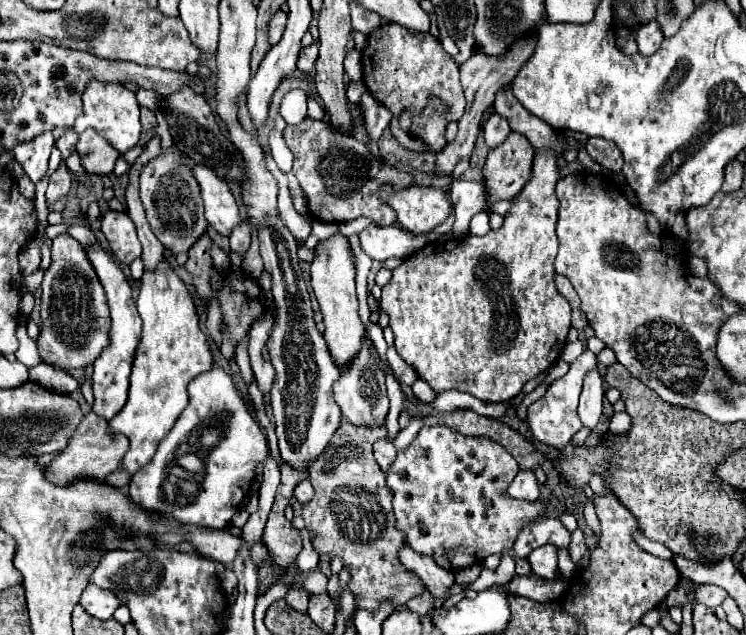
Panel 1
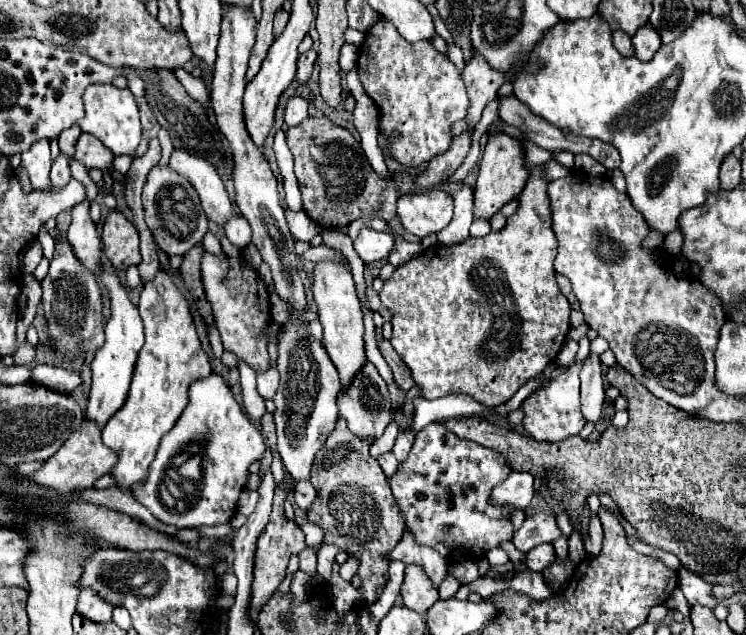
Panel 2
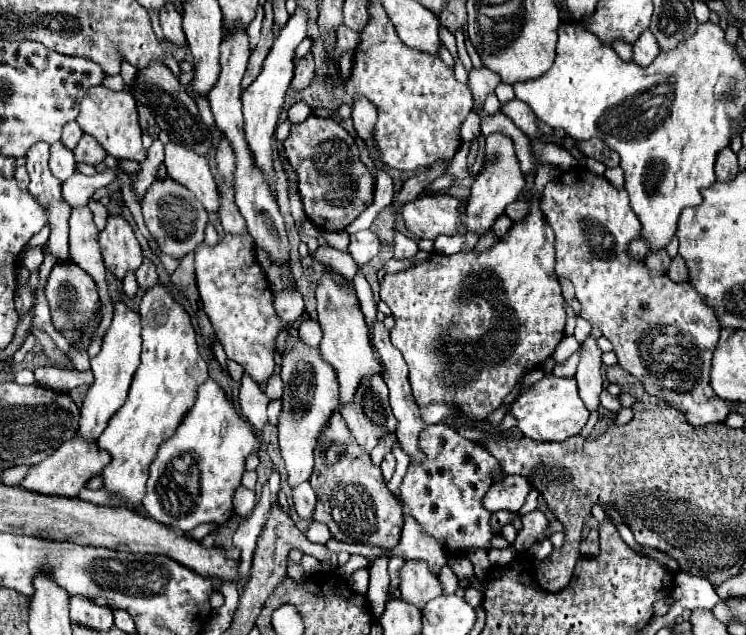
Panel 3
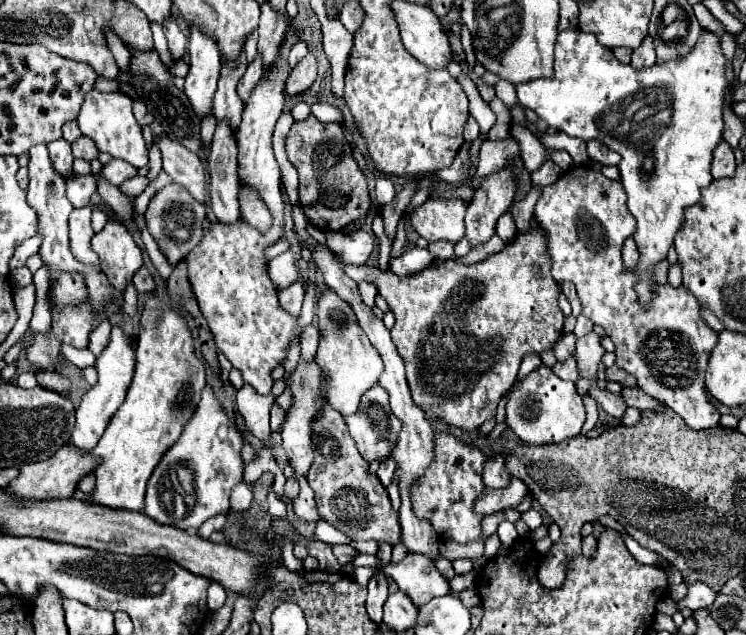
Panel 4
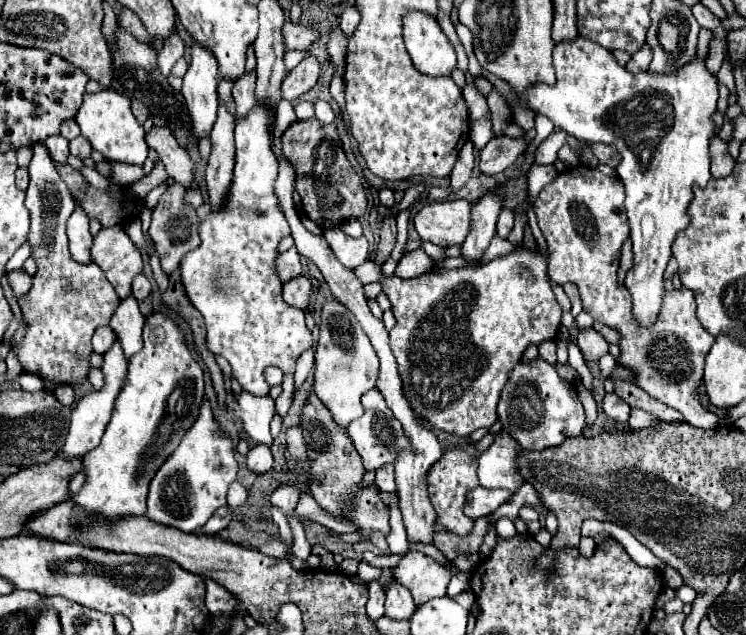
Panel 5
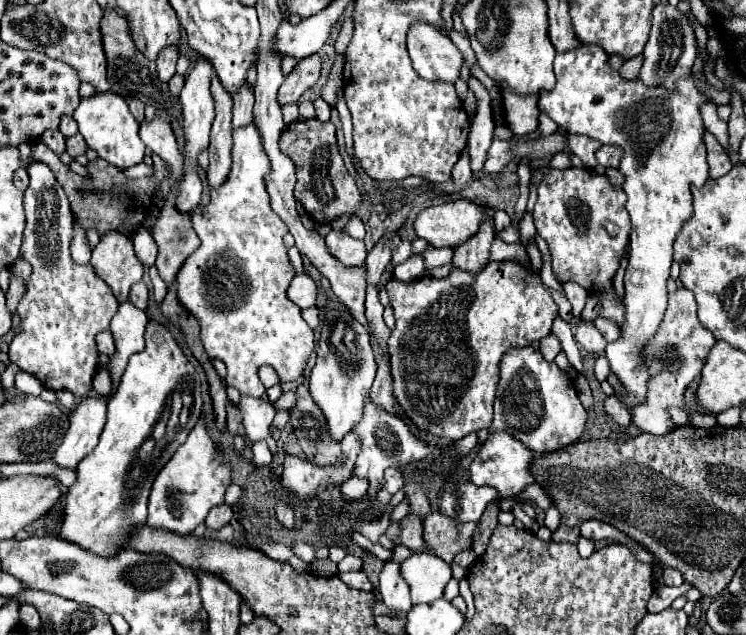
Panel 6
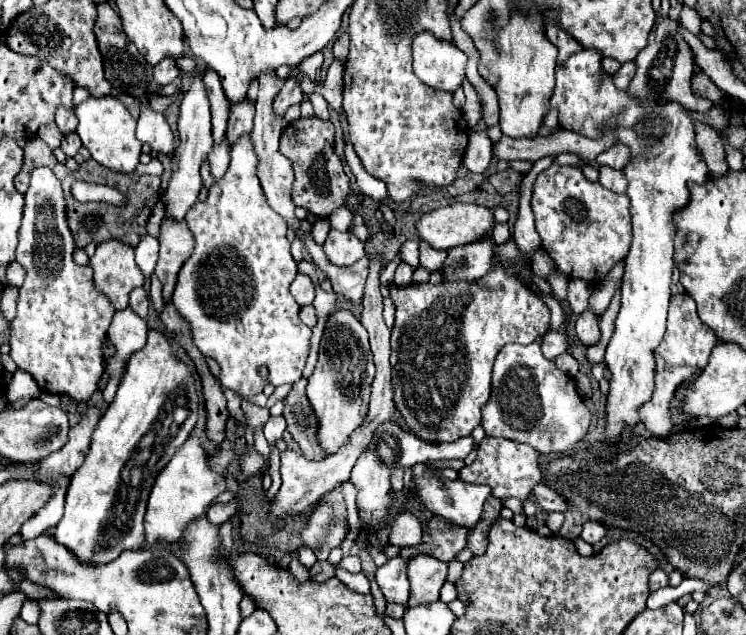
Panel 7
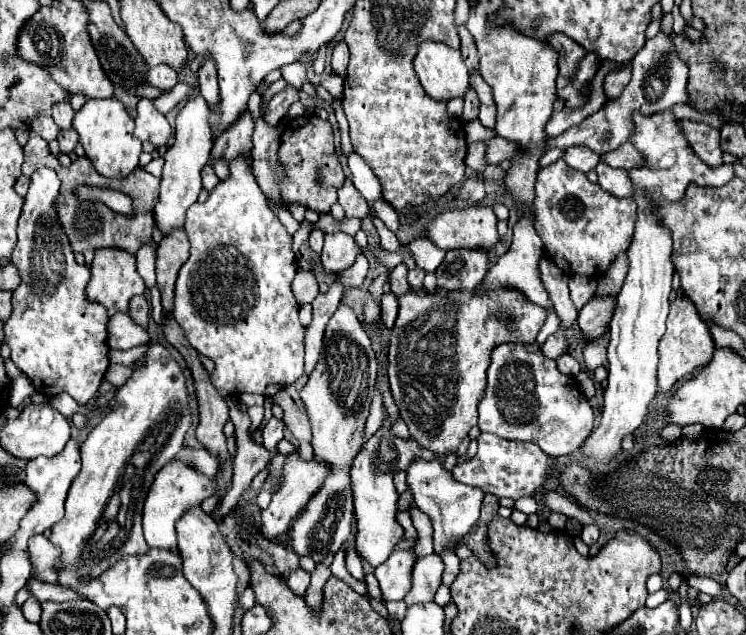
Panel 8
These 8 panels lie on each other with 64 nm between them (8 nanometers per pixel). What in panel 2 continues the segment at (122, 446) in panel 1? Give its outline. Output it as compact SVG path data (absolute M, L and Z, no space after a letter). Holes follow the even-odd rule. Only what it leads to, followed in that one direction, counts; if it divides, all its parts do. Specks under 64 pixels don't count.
M84 418L80 428L74 430L74 434L62 444L62 448L50 456L44 466L40 470L36 470L30 478L42 486L48 486L48 488L54 488L62 494L68 494L68 492L80 492L80 490L86 490L86 488L92 488L94 482L108 474L110 468L114 468L114 464L118 462L118 452L110 452L110 448L106 448L106 444L102 444L102 428L98 428L98 424L94 424L92 420Z

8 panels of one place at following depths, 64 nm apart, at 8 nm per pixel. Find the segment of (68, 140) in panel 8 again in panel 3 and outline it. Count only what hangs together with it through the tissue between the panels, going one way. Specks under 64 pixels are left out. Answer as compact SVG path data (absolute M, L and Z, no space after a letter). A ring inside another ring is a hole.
M82 134L78 146L74 148L74 156L76 156L78 162L96 166L96 164L104 162L104 158L106 158L108 154L106 154L106 150L98 144L98 140L94 140L94 138L88 136L88 134Z

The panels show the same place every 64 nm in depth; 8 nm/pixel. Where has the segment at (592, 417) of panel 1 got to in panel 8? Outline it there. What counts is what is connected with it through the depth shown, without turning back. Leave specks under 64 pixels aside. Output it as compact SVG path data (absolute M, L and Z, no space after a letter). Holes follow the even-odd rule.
M616 296L606 298L592 298L578 314L578 328L586 336L586 340L594 340L606 332L610 322L610 314L614 312Z

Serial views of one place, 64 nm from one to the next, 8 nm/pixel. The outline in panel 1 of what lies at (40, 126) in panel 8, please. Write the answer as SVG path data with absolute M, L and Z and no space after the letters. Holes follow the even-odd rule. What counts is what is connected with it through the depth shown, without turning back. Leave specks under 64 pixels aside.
M62 162L60 168L50 176L50 184L48 184L48 190L46 190L46 202L56 202L60 198L64 198L68 192L70 192L70 174L68 174L68 168L66 164Z

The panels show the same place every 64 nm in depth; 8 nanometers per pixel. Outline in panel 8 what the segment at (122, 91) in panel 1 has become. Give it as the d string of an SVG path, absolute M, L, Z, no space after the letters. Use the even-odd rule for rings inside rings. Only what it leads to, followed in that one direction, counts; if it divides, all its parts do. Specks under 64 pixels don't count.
M86 100L86 104L74 114L74 130L80 134L80 144L100 174L110 178L124 178L134 168L138 168L142 142L134 138L134 120L120 100Z

